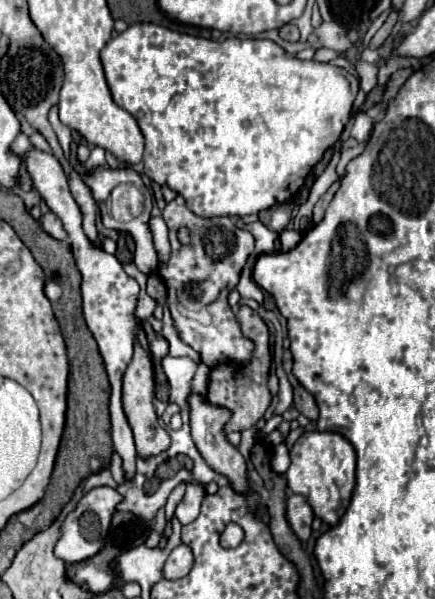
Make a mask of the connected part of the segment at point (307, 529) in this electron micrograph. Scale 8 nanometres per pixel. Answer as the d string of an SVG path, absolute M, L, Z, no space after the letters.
M291 494L285 502L285 516L287 522L291 526L291 530L295 532L295 536L303 542L307 542L307 538L311 536L311 522L313 522L313 510L307 504L305 496L299 494Z

